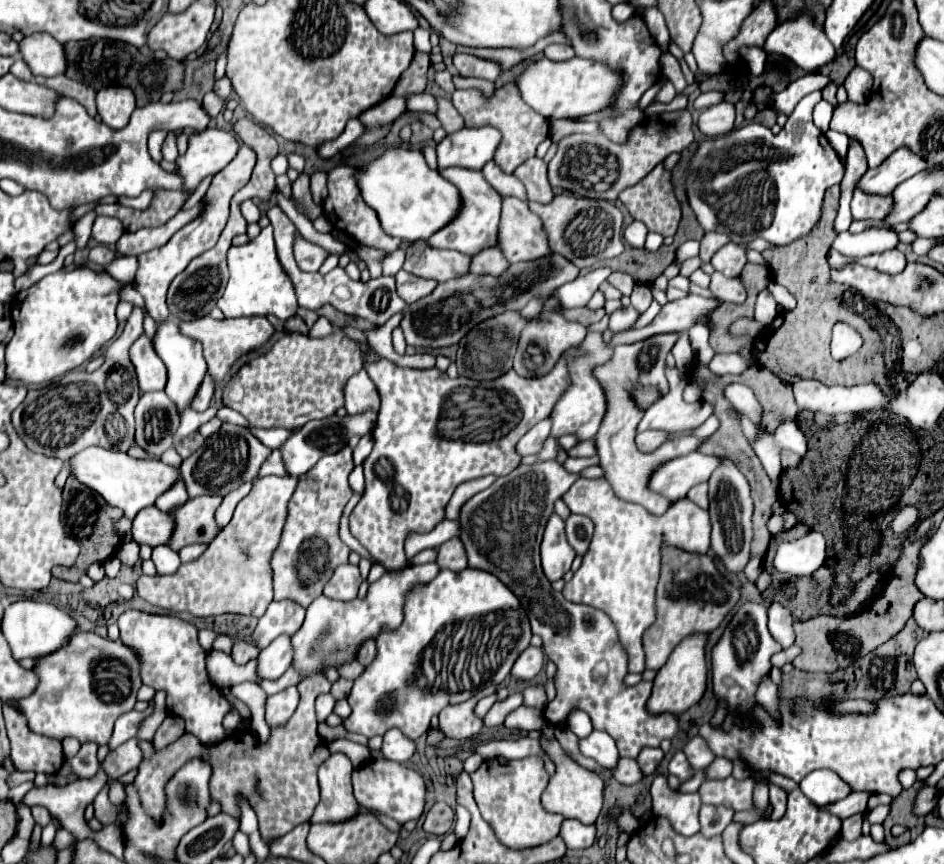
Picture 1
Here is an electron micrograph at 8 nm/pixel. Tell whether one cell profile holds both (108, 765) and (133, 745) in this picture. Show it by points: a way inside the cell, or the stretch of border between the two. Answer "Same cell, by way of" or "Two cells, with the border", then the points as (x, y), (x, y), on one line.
Same cell, by way of (121, 758)

